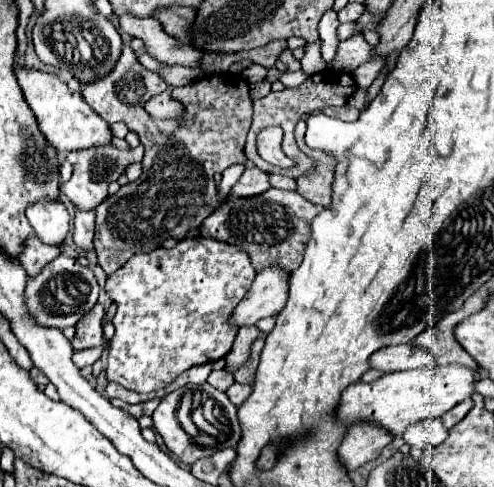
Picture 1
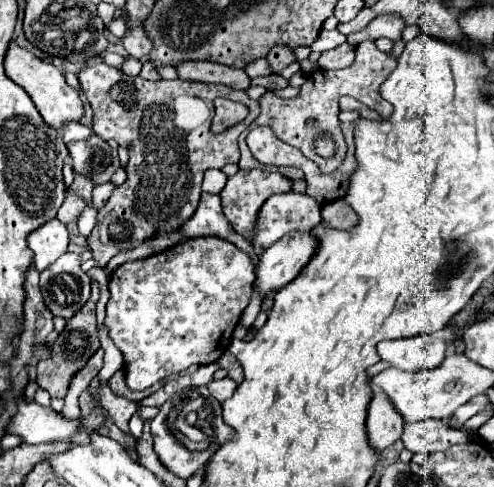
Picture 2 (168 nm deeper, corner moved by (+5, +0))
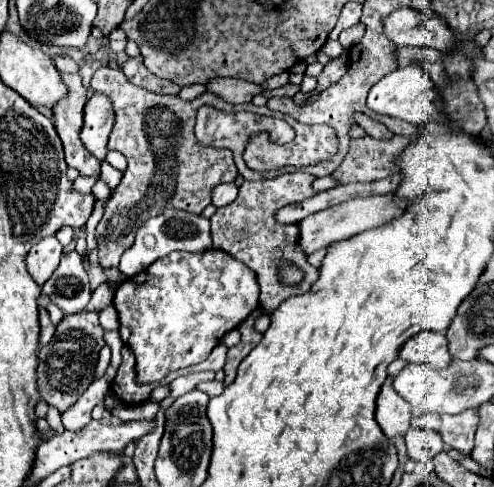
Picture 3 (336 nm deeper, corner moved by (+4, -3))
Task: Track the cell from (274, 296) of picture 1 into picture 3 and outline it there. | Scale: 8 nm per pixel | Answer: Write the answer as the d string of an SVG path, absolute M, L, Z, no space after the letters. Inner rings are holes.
M387 193L387 195L379 195L379 197L351 199L351 201L345 201L345 203L335 205L335 207L323 209L319 213L313 213L313 215L305 217L299 223L299 247L309 257L311 253L329 247L335 241L349 239L349 237L353 237L357 233L363 233L367 229L373 229L373 227L379 227L379 225L391 221L393 217L397 217L403 211L403 207L405 207L405 201L403 199L399 199L397 195Z

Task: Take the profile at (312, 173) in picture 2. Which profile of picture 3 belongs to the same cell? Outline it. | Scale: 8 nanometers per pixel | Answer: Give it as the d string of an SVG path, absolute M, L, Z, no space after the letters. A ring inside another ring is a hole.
M371 135L351 139L351 149L345 161L331 173L341 183L373 183L395 173L393 159L409 143L409 137L393 135L391 139L375 139Z

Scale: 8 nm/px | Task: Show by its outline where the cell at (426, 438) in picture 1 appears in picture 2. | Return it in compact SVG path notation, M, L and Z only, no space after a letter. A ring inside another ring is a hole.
M422 420L406 424L402 434L404 446L414 452L410 461L414 466L418 466L418 454L431 454L436 450L446 450L452 444L468 444L478 438L478 434L470 434L466 430L452 430L442 420Z

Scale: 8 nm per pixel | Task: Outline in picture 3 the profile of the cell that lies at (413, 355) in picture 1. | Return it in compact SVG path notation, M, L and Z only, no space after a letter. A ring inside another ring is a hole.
M423 331L411 337L397 353L405 363L427 363L433 369L443 369L451 363L447 339L443 333Z

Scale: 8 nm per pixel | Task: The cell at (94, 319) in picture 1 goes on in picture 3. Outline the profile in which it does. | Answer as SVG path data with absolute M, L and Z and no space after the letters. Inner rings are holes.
M81 311L71 317L63 317L57 325L53 339L39 351L39 365L37 365L37 389L41 397L57 407L61 413L69 409L77 397L91 385L95 375L95 365L101 347L105 345L103 327L99 325L97 311Z

